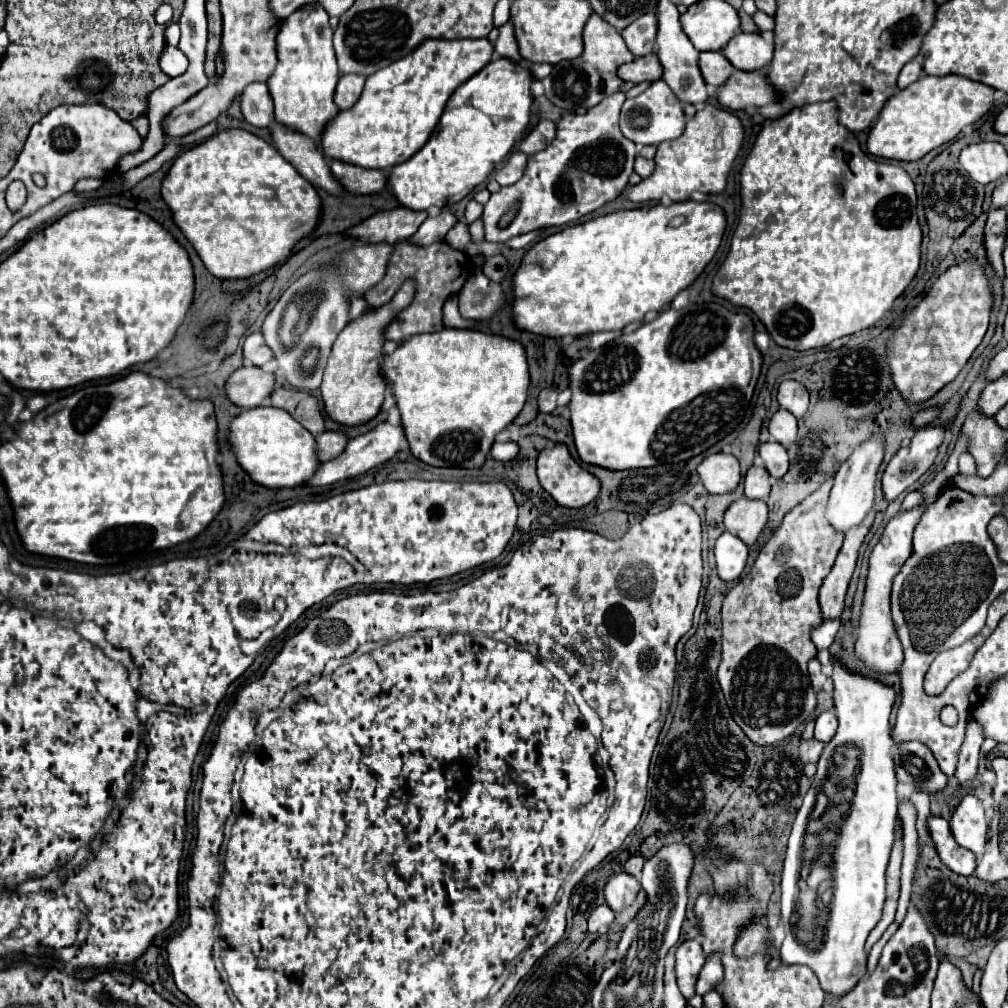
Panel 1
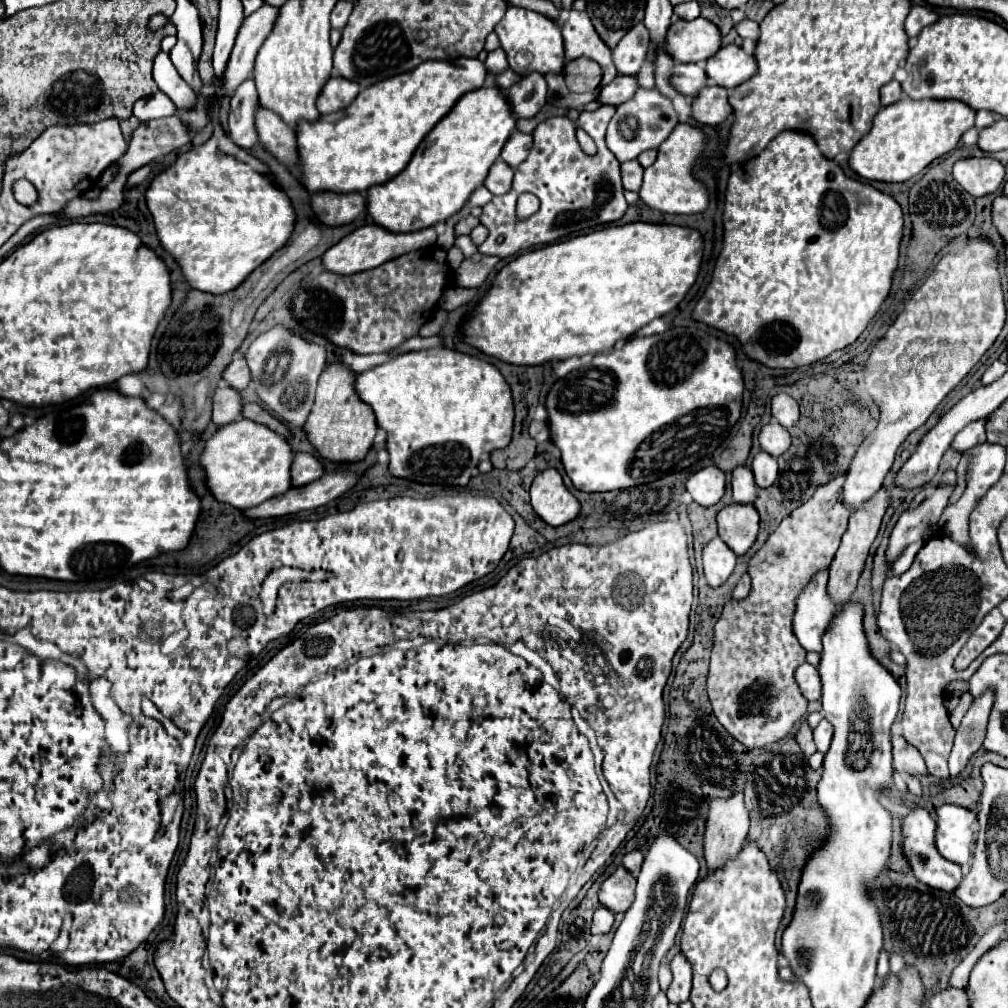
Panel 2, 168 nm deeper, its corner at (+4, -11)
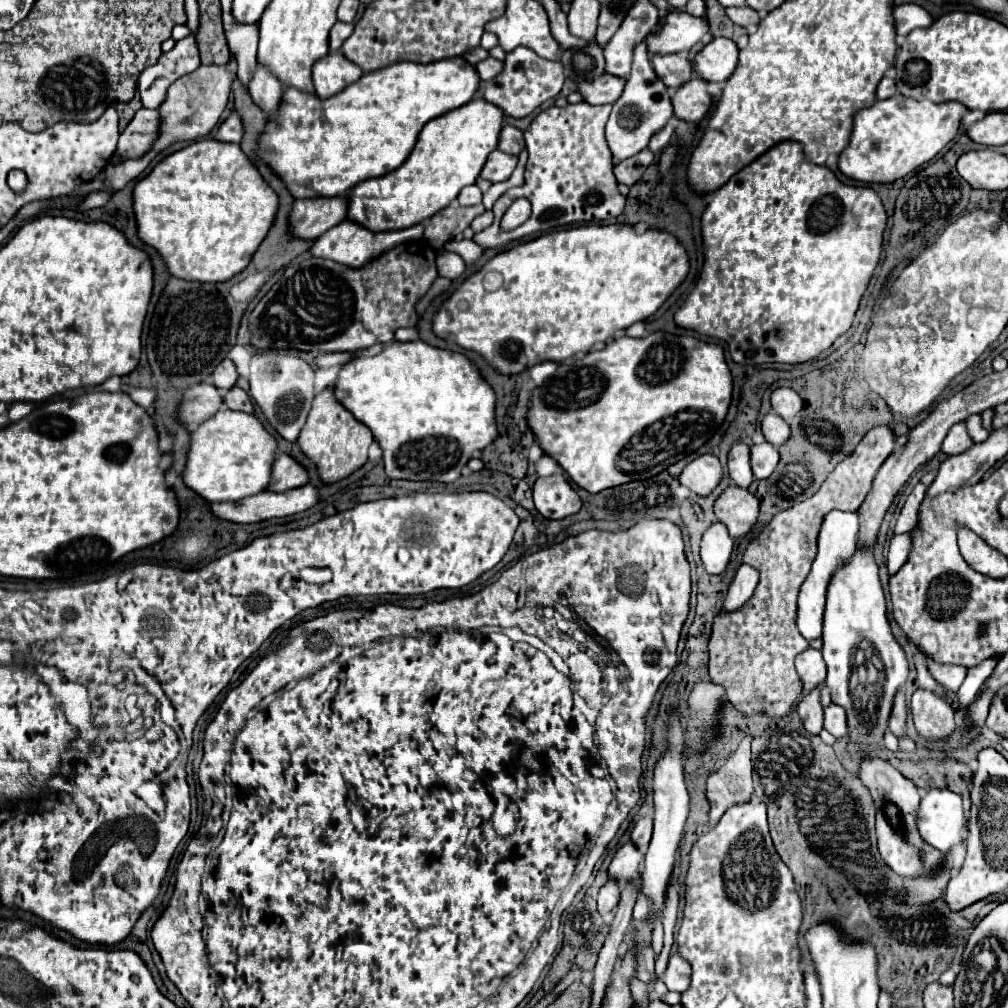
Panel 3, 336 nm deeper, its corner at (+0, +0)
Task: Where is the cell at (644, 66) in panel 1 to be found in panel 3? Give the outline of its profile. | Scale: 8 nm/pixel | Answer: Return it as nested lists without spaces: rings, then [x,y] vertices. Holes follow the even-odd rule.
[[[603,73],[601,77],[593,79],[593,81],[581,81],[579,83],[579,93],[583,97],[585,103],[589,105],[605,105],[605,103],[613,103],[621,97],[625,89],[625,79]]]

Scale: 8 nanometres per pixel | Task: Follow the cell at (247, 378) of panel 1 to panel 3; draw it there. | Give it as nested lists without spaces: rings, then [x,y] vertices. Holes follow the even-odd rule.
[[[209,383],[191,385],[185,389],[185,393],[181,397],[177,419],[185,427],[199,425],[201,421],[215,415],[221,407],[223,407],[223,395],[217,387],[213,387]]]

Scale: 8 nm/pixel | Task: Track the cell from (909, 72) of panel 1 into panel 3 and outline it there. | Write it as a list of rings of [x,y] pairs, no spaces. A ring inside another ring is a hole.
[[[883,77],[881,83],[879,83],[879,87],[877,87],[877,99],[887,99],[887,97],[891,97],[891,95],[895,95],[895,93],[897,93],[895,81]]]

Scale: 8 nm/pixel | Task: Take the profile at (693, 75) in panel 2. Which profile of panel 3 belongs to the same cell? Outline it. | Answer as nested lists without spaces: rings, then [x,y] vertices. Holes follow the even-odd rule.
[[[653,55],[651,65],[669,89],[677,89],[691,79],[691,61],[681,55]]]

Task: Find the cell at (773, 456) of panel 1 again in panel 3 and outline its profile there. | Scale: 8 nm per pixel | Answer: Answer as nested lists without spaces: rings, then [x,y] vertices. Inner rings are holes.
[[[767,441],[751,447],[751,469],[755,479],[767,479],[779,463],[779,451]]]

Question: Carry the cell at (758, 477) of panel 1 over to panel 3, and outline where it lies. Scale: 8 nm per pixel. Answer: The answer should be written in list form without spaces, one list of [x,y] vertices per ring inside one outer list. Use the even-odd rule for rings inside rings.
[[[735,443],[729,451],[729,477],[739,487],[749,487],[753,481],[753,471],[749,465],[749,447],[745,443]]]

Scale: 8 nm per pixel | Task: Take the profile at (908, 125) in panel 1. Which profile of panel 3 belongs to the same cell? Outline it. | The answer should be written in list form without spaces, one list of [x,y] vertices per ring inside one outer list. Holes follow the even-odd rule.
[[[899,93],[885,101],[875,101],[871,107],[855,113],[853,133],[839,155],[839,171],[861,183],[893,183],[915,167],[931,161],[957,135],[965,111],[967,109],[955,101],[915,101]]]

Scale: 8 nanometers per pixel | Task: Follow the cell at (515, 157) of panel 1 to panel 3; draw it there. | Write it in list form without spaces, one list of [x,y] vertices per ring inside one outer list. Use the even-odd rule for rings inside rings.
[[[499,149],[491,151],[483,169],[481,169],[481,179],[487,179],[491,183],[497,183],[497,181],[507,181],[513,173],[517,165],[517,157],[515,155],[507,155]]]

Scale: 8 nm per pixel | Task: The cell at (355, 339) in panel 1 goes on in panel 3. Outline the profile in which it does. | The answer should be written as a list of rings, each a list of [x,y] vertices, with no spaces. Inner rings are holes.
[[[331,387],[315,397],[307,423],[297,439],[299,449],[315,463],[317,475],[325,485],[341,481],[349,477],[353,471],[357,471],[359,467],[363,467],[371,443],[373,443],[371,431],[363,423],[355,421],[355,417],[335,399]]]

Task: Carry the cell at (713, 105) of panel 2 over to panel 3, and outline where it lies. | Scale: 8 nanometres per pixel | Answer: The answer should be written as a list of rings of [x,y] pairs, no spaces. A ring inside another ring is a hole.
[[[689,79],[681,87],[675,89],[673,97],[673,115],[681,121],[697,123],[705,117],[711,107],[711,95],[707,93],[707,83],[703,79]]]

